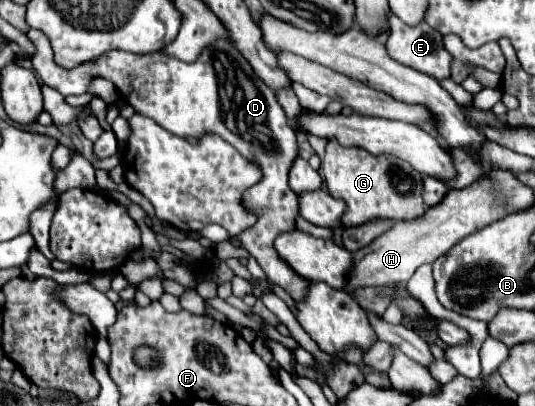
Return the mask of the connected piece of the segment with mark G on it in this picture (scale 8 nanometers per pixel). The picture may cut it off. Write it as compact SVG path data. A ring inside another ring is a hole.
M327 142L325 158L321 162L321 172L327 184L327 190L333 198L341 198L347 204L347 212L343 214L343 226L359 226L375 216L393 218L393 220L413 220L421 216L427 206L421 198L423 190L423 174L407 166L407 162L383 154L373 156L367 150L359 148L343 148L339 142Z

